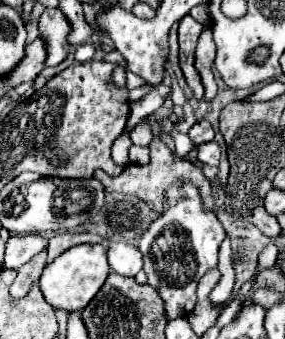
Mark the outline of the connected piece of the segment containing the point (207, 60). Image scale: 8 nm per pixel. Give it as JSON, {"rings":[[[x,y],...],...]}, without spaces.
{"rings":[[[207,25],[199,36],[195,50],[195,69],[201,75],[207,101],[211,101],[215,97],[215,93],[217,93],[217,84],[212,73],[216,52],[212,27]]]}

